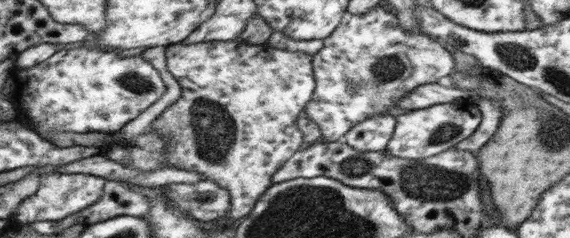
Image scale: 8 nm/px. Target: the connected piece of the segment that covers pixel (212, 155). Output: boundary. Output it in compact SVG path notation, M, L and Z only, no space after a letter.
M200 41L199 43L182 43L165 46L164 56L166 57L167 71L173 76L180 87L179 97L171 104L157 119L154 119L149 129L153 129L160 136L166 137L166 147L164 147L164 167L182 169L188 172L197 172L205 179L218 183L229 195L229 212L225 219L239 221L249 215L257 198L272 184L271 176L285 163L297 150L304 146L302 133L295 127L295 120L301 115L305 104L310 100L315 82L312 74L312 55L303 51L287 51L273 49L266 43L259 45L249 45L241 41Z

